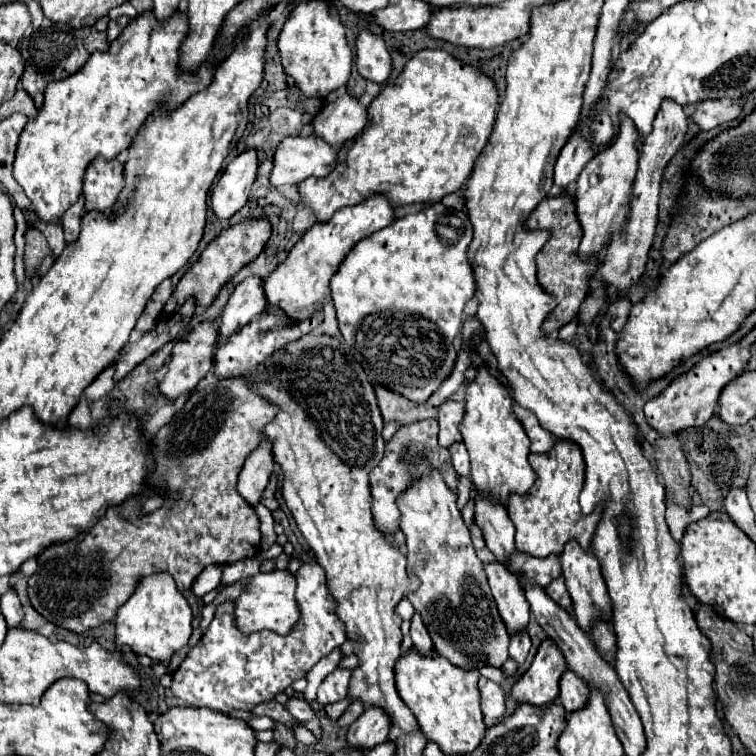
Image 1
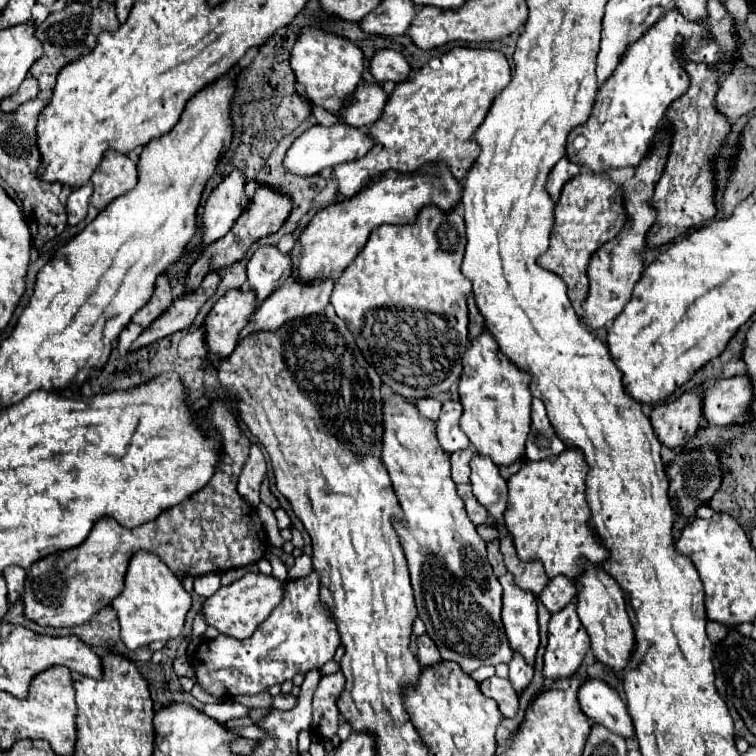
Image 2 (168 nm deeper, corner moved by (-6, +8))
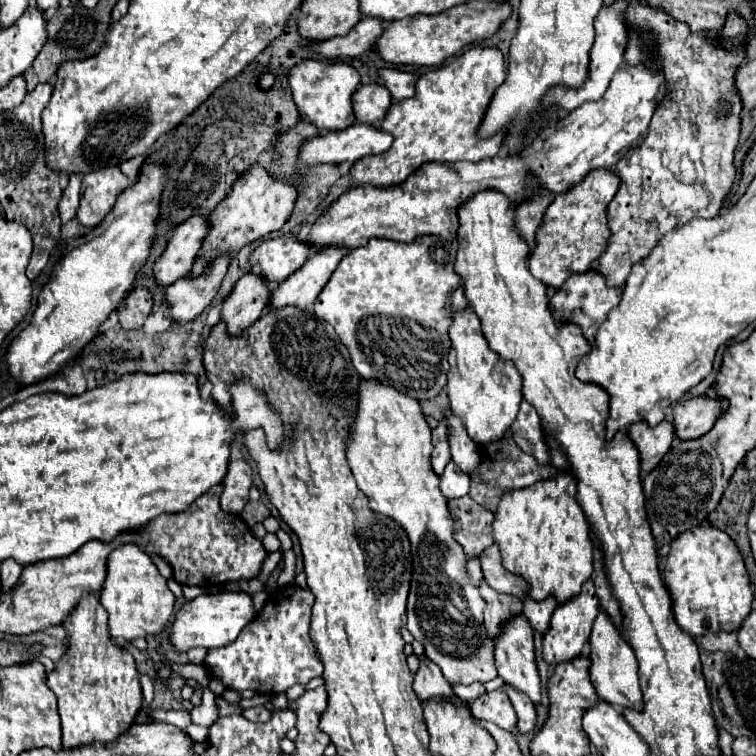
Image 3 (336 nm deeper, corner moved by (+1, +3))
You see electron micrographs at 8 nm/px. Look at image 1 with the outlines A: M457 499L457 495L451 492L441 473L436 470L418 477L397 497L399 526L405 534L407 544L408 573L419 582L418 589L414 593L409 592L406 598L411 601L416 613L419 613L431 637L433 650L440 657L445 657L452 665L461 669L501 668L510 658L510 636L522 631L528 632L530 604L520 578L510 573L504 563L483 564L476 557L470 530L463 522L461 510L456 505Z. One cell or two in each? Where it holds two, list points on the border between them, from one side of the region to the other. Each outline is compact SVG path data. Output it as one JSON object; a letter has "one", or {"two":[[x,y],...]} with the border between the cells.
{"A":{"two":[[484,564],[483,570],[492,599],[509,636]]}}

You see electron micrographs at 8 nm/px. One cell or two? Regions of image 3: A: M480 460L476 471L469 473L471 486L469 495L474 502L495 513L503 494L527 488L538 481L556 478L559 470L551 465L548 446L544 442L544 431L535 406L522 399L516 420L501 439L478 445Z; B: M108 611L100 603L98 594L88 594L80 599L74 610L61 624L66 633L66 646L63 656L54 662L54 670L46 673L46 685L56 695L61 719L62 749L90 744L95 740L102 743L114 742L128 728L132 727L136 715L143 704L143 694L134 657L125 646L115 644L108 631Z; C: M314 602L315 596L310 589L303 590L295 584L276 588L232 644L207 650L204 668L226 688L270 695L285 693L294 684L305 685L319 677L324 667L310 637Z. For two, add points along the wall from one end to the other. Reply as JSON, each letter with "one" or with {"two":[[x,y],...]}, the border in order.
{"A":{"two":[[511,429],[515,443],[522,450],[538,461],[550,463]]},"B":"one","C":"one"}

